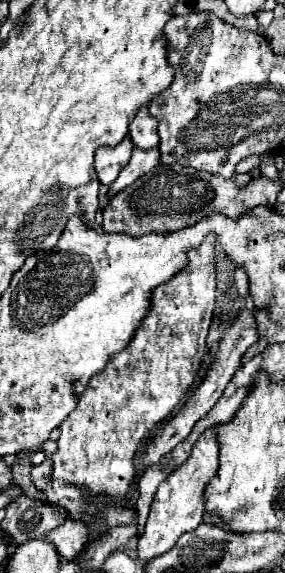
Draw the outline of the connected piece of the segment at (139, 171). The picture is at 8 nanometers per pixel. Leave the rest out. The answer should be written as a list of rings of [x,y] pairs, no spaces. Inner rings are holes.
[[[135,148],[133,156],[129,160],[129,164],[121,170],[119,178],[111,184],[111,196],[115,196],[117,192],[121,192],[123,188],[127,188],[129,184],[133,184],[137,178],[141,178],[145,172],[157,168],[161,162],[161,152],[159,148],[151,148],[151,150],[141,150]]]

